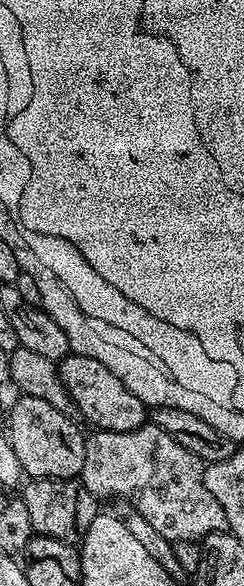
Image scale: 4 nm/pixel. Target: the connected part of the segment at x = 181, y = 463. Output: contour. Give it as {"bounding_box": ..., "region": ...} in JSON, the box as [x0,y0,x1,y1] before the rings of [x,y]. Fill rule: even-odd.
{"bounding_box":[78,423,227,543],"region":[[[145,423],[140,429],[132,431],[92,431],[86,438],[85,463],[78,480],[97,499],[121,497],[122,500],[129,501],[134,512],[142,515],[142,519],[146,519],[146,523],[150,523],[154,531],[159,531],[170,542],[190,540],[200,543],[212,533],[223,533],[227,530],[226,511],[222,511],[218,499],[214,499],[214,495],[206,491],[205,462],[198,455],[186,451],[186,447],[174,443],[174,439],[166,435],[166,431],[151,423]]]}

